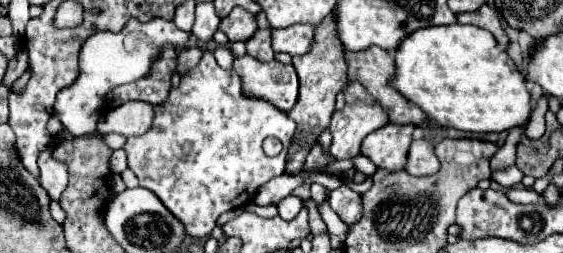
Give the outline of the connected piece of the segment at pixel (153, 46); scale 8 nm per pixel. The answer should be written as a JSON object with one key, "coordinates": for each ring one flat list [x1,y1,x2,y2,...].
{"coordinates":[[131,19,125,31,119,31,119,33,99,31,91,35,81,47,81,55,79,55,81,75,77,83,73,83,73,87,61,89,57,93,55,115,65,125,65,129,75,137,93,133,103,113,105,95,113,87,123,83,133,83,145,77,149,73,151,61,159,55,165,43,171,43,173,47,179,49,179,47,185,47,187,41,189,41,189,33,177,29,173,21,165,21,165,19,151,19,149,23,137,23,137,19]]}

